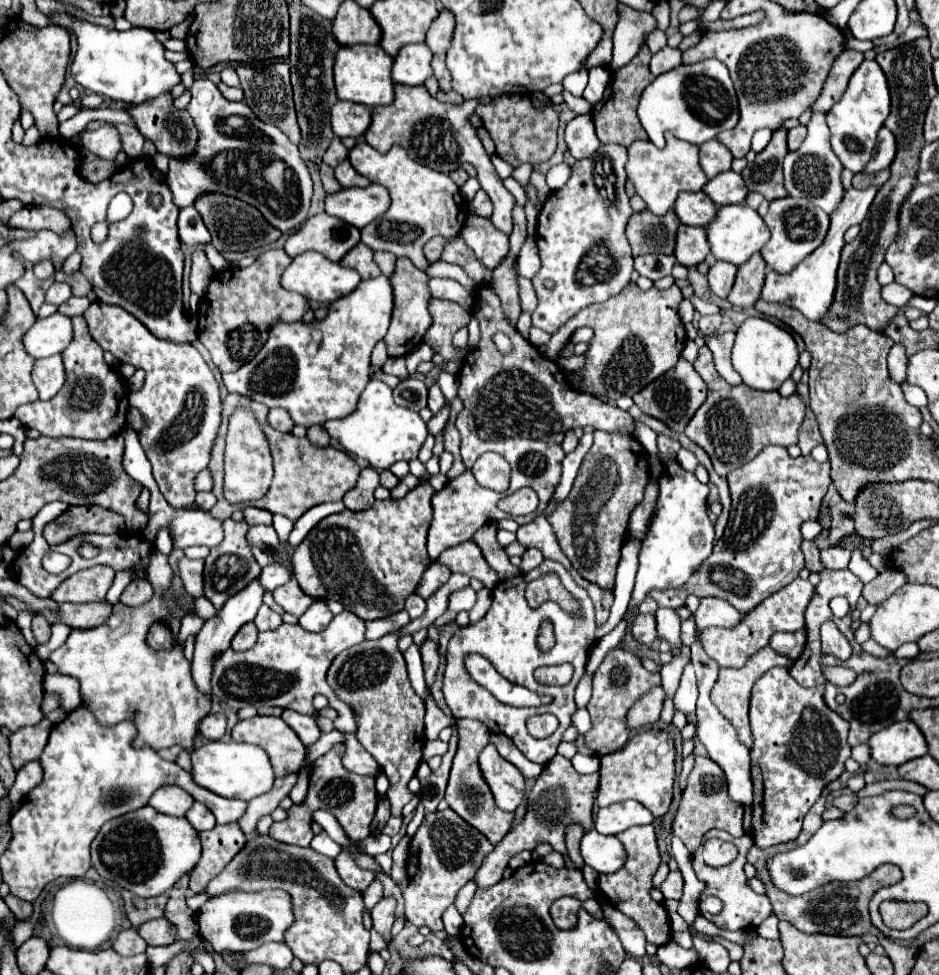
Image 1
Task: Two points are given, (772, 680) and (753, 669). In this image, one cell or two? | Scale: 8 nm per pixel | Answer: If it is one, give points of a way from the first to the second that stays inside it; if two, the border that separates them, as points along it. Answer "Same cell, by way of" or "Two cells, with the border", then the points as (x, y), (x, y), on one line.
Two cells, with the border (750, 748), (753, 744), (753, 736), (748, 720), (748, 710), (750, 709), (753, 685), (759, 677), (762, 677), (767, 671), (775, 667), (788, 668)

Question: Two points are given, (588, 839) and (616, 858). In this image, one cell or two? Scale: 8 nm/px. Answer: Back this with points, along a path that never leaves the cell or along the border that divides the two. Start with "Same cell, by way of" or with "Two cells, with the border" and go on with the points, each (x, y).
Same cell, by way of (601, 854)

